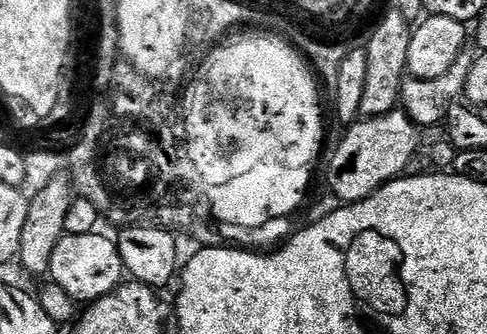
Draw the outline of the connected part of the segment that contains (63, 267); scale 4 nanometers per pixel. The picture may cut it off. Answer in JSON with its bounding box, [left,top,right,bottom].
[48,234,127,305]

